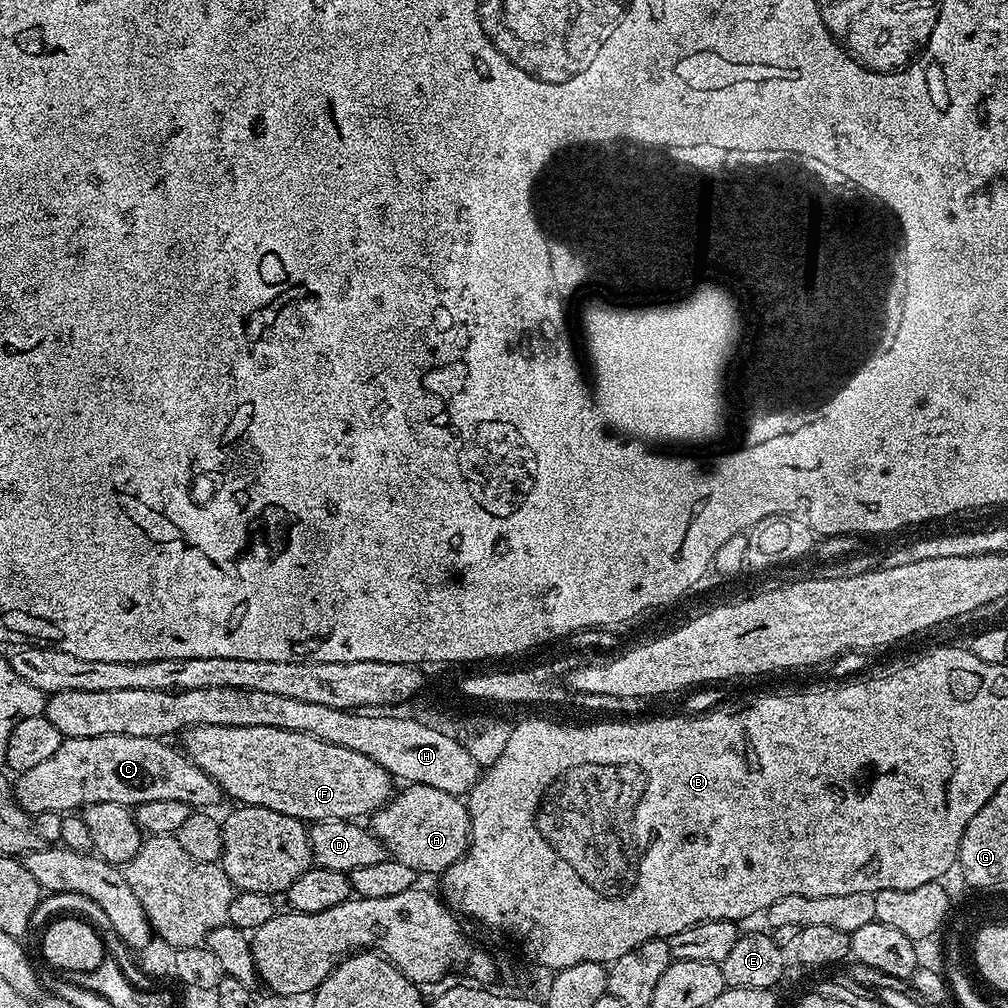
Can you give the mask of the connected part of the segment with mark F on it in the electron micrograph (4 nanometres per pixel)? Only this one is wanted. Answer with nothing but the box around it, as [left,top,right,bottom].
[182,724,394,822]

